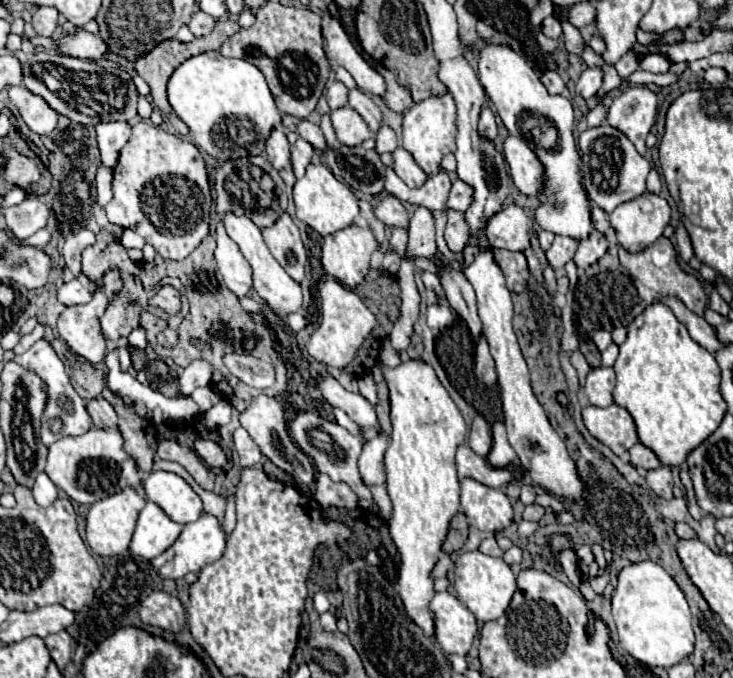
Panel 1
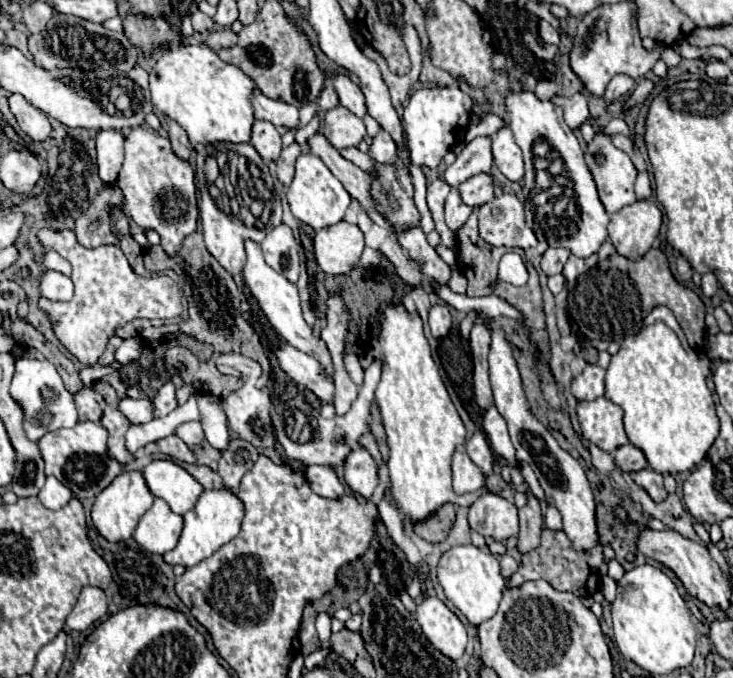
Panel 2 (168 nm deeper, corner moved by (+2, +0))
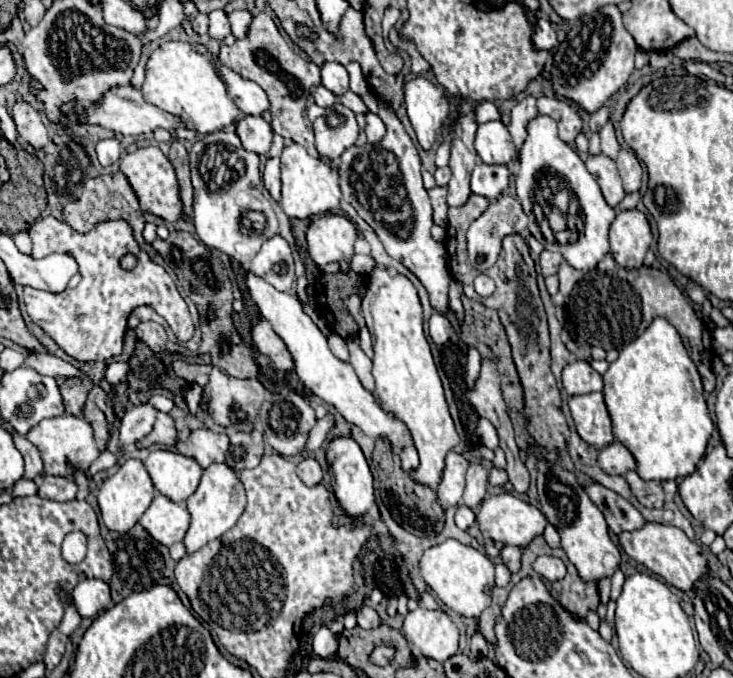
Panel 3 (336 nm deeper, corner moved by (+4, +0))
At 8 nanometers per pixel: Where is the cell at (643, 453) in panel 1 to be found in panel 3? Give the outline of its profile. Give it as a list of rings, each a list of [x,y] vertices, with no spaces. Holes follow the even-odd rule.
[[[614,441],[598,453],[598,467],[610,475],[624,475],[626,471],[636,469],[636,461],[622,443]]]

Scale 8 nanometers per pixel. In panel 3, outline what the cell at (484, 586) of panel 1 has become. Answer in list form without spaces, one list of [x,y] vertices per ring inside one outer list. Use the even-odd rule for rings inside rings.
[[[446,539],[440,545],[426,549],[420,557],[420,577],[438,595],[438,599],[452,611],[478,619],[490,605],[490,593],[494,589],[494,565],[474,547],[462,545],[456,539]]]

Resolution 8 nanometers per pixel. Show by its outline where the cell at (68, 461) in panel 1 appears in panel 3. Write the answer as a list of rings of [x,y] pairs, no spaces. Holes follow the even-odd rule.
[[[74,415],[50,417],[50,419],[42,419],[38,425],[34,425],[34,429],[30,429],[26,439],[40,449],[40,455],[44,461],[44,473],[46,475],[62,475],[62,477],[76,481],[78,483],[78,495],[76,497],[86,499],[88,479],[78,477],[78,475],[84,473],[90,467],[90,463],[100,455],[94,439],[92,439],[90,423],[86,419],[74,417]]]

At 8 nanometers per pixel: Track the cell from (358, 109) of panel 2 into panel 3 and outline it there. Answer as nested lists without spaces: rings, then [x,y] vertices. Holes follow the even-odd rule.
[[[326,61],[326,65],[320,67],[320,77],[322,85],[334,95],[342,95],[344,91],[348,91],[348,71],[344,65],[336,61]]]

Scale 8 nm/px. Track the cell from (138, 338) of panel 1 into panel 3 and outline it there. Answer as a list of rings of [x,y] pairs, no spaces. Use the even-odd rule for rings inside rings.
[[[114,361],[108,365],[108,371],[106,371],[106,381],[110,385],[116,385],[120,383],[128,373],[128,363],[122,363],[122,361]]]

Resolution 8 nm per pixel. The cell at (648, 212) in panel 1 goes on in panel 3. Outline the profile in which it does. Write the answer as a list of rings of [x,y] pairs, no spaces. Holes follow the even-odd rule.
[[[632,209],[616,215],[614,223],[610,225],[610,253],[616,259],[618,267],[642,267],[650,243],[652,231],[644,213]]]

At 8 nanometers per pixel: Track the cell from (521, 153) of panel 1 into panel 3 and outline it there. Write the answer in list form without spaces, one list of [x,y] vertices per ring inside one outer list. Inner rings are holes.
[[[502,121],[480,123],[476,131],[474,147],[480,159],[490,165],[508,165],[510,161],[516,159],[510,133]]]

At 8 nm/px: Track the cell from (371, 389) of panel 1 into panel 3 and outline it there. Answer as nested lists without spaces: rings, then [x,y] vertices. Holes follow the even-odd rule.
[[[330,333],[330,335],[328,335],[328,345],[330,345],[330,351],[332,351],[338,359],[348,361],[348,347],[346,347],[346,341],[344,341],[340,335]]]

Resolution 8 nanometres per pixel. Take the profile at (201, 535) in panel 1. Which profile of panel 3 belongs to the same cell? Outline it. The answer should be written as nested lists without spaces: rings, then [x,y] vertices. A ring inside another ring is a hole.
[[[226,463],[208,465],[202,473],[198,489],[186,499],[186,507],[192,515],[192,523],[184,537],[184,545],[186,545],[188,553],[194,553],[200,547],[204,547],[206,543],[222,537],[228,529],[232,529],[236,525],[238,517],[242,515],[242,511],[246,507],[246,493],[244,493],[242,481],[238,479],[238,473],[232,467],[228,467]]]

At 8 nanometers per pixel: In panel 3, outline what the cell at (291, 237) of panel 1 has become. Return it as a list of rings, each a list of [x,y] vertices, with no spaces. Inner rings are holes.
[[[280,235],[268,239],[258,251],[258,255],[252,259],[250,273],[262,277],[278,291],[292,291],[296,277],[294,277],[294,259],[290,245]]]

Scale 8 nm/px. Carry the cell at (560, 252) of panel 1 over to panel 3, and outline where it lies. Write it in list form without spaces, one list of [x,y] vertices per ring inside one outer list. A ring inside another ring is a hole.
[[[542,251],[542,255],[540,255],[540,269],[542,269],[542,275],[544,275],[544,277],[556,275],[560,263],[562,263],[562,255],[560,255],[560,253]]]

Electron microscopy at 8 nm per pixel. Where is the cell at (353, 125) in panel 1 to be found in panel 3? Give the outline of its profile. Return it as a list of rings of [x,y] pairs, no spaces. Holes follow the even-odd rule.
[[[334,103],[314,123],[316,149],[324,159],[338,159],[358,139],[358,123],[354,113],[342,103]]]

